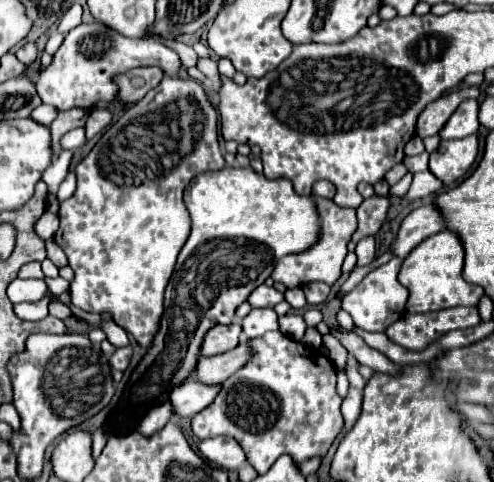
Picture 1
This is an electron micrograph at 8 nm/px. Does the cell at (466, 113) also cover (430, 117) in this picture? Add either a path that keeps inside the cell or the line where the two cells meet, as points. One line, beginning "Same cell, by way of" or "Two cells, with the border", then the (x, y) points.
Two cells, with the border (438, 134), (446, 124), (446, 121), (449, 121), (454, 111), (464, 101), (477, 99)

